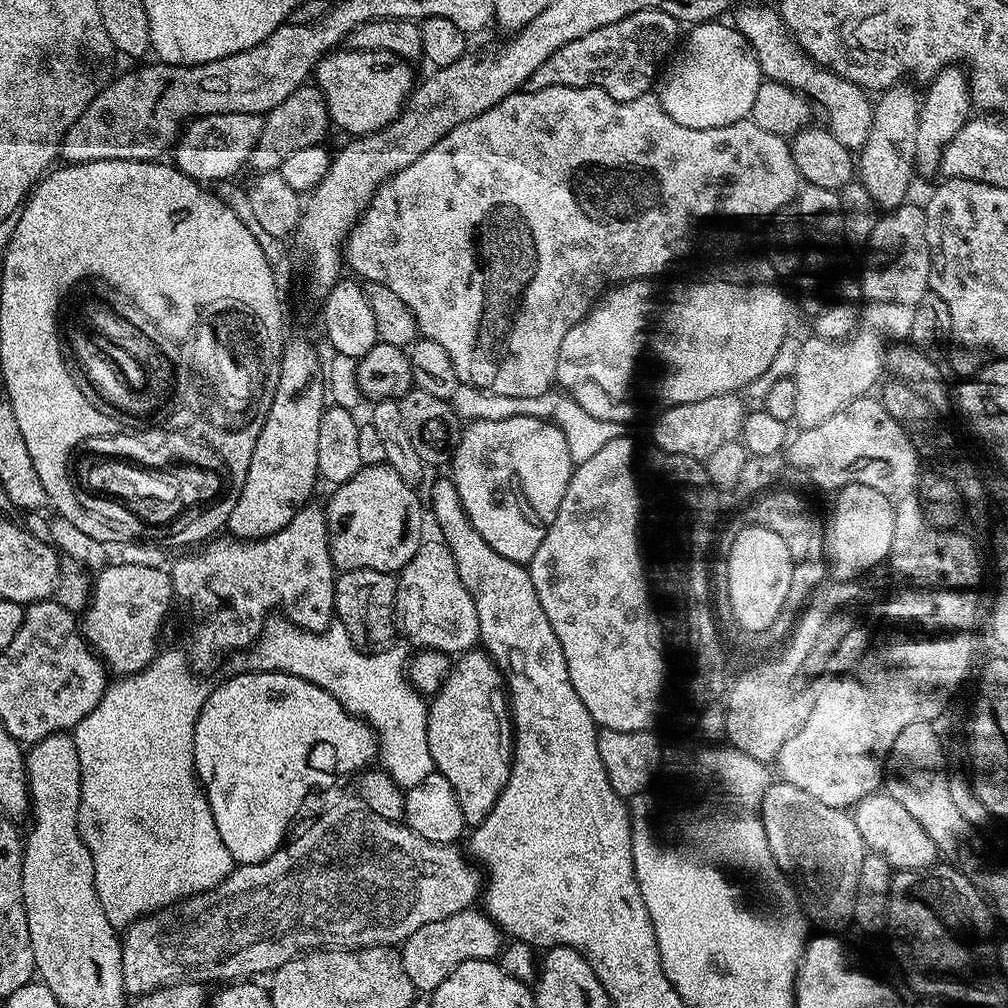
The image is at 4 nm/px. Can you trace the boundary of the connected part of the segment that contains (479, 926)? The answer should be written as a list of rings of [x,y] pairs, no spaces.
[[[470,907],[458,914],[450,914],[450,918],[445,920],[430,922],[422,926],[422,930],[414,930],[414,934],[404,941],[399,953],[406,978],[410,978],[417,993],[431,994],[459,964],[467,960],[495,961],[501,947],[502,933],[499,926],[487,912]]]

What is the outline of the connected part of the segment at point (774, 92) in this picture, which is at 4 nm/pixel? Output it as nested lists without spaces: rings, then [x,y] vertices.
[[[764,78],[758,86],[750,118],[755,124],[762,126],[762,130],[770,130],[770,134],[791,138],[794,166],[798,166],[798,174],[804,184],[822,186],[825,190],[839,192],[853,183],[858,172],[857,157],[853,149],[842,146],[842,142],[838,142],[838,138],[834,138],[834,134],[830,134],[824,126],[804,128],[793,138],[792,135],[808,120],[808,108],[810,109],[809,101],[797,89],[788,88],[779,80]]]

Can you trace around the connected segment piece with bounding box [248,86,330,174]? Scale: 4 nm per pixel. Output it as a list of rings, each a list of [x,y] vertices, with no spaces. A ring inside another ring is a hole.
[[[305,86],[294,90],[294,94],[286,98],[286,102],[274,106],[272,111],[263,117],[263,122],[262,134],[252,148],[248,159],[250,168],[253,168],[253,173],[256,174],[279,170],[282,162],[286,162],[286,158],[290,158],[294,150],[306,150],[306,146],[320,144],[328,128],[330,129],[328,107],[324,96],[315,86]]]

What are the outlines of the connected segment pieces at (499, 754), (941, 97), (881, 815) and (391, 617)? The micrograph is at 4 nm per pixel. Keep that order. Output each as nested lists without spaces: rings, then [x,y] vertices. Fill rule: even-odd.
[[[469,650],[461,652],[455,657],[454,663],[448,669],[448,676],[445,677],[443,684],[437,689],[428,704],[426,742],[430,742],[430,758],[432,759],[433,769],[440,772],[446,778],[446,782],[450,782],[450,786],[454,786],[454,794],[458,798],[458,806],[464,815],[465,825],[479,826],[488,817],[490,810],[494,810],[494,802],[498,802],[498,798],[510,778],[512,773],[512,753],[514,751],[514,725],[510,715],[510,701],[506,691],[506,681],[503,672],[496,667],[495,660],[487,652],[483,650]]]
[[[949,66],[940,72],[927,85],[928,93],[923,93],[920,113],[918,114],[918,146],[916,147],[917,173],[932,176],[940,172],[940,163],[944,157],[944,147],[966,126],[973,115],[974,105],[969,81],[960,73],[961,69]]]
[[[877,790],[862,798],[854,806],[852,812],[854,822],[858,826],[858,834],[862,834],[862,842],[869,853],[886,858],[889,869],[902,872],[919,872],[927,870],[937,863],[938,849],[934,838],[918,826],[911,814],[906,814],[902,802],[894,798],[886,790]]]
[[[369,568],[340,572],[337,575],[335,619],[346,626],[350,642],[354,642],[354,646],[358,646],[363,652],[383,652],[385,648],[391,648],[397,639],[396,581],[397,577],[393,573]]]

